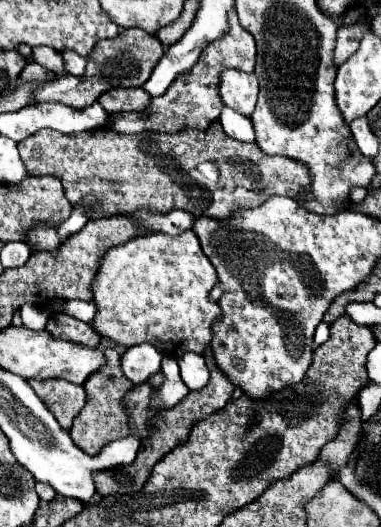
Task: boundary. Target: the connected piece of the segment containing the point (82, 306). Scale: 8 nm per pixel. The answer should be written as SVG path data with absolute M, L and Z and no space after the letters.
M65 301L63 305L63 313L71 315L83 323L91 323L93 313L95 313L95 303L87 303L87 301Z

